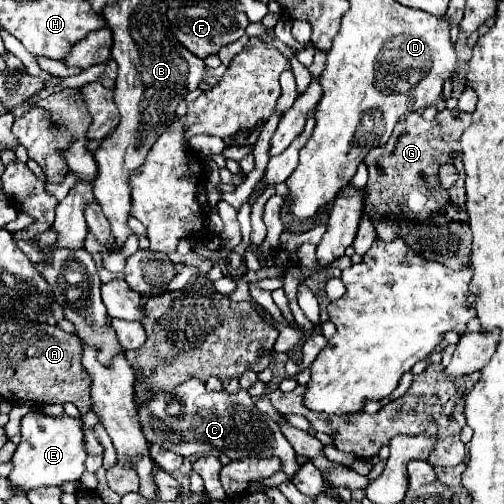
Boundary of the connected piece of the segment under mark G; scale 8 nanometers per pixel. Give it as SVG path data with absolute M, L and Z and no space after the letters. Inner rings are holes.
M444 108L430 122L416 112L398 120L390 140L366 156L364 162L370 178L366 184L364 214L372 218L380 240L394 240L400 236L406 244L412 244L412 250L418 250L426 258L442 260L448 268L462 268L462 264L468 264L472 236L466 220L464 182L456 182L452 190L442 192L438 175L442 164L454 164L458 170L464 170L460 136L468 126L470 114L458 108ZM420 214L428 216L424 220L428 228L438 228L434 236L420 236Z

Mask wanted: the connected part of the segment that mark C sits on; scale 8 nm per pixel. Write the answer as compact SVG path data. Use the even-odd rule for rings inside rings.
M194 378L174 388L174 396L158 394L154 400L148 400L148 404L142 404L140 424L150 444L158 444L180 456L206 456L206 454L214 456L226 454L230 458L278 456L282 458L284 464L282 472L288 474L290 478L300 468L296 464L296 452L280 432L280 426L254 406L254 400L246 390L240 390L238 394L228 394L226 390L210 392L206 390L202 380ZM204 394L214 394L214 404L212 396L208 396L206 400Z

